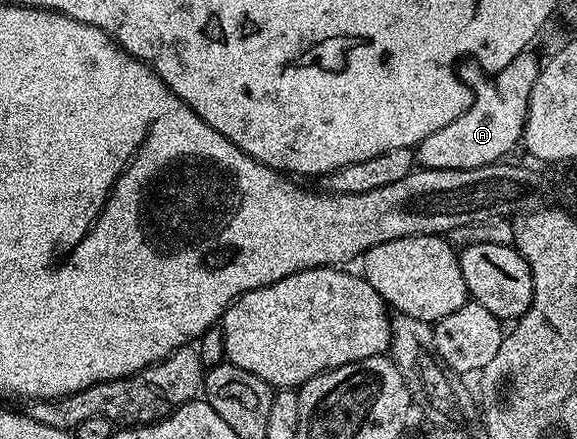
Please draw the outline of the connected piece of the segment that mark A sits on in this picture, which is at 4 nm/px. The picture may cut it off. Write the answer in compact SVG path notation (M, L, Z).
M533 50L515 54L515 58L492 77L493 88L487 89L485 96L478 95L455 122L443 126L443 130L435 130L435 134L417 144L416 163L431 170L471 170L504 161L508 157L505 155L522 143L531 90L539 78L541 65Z

